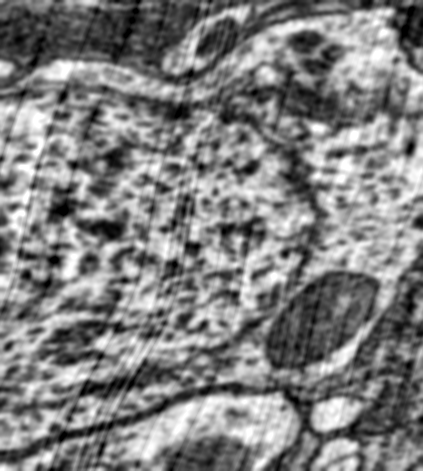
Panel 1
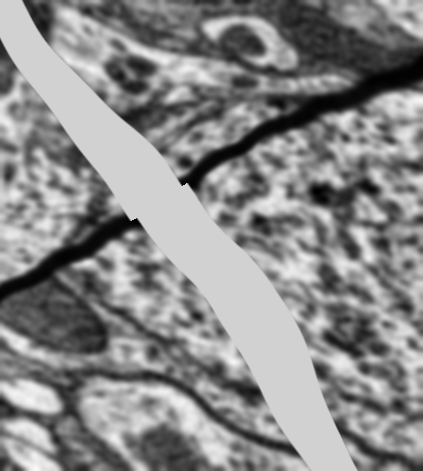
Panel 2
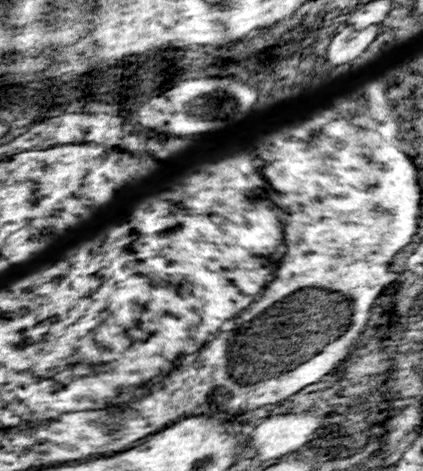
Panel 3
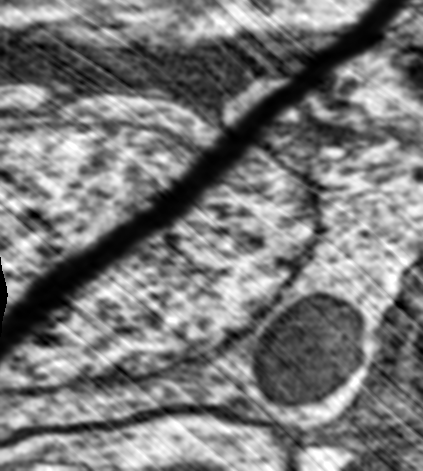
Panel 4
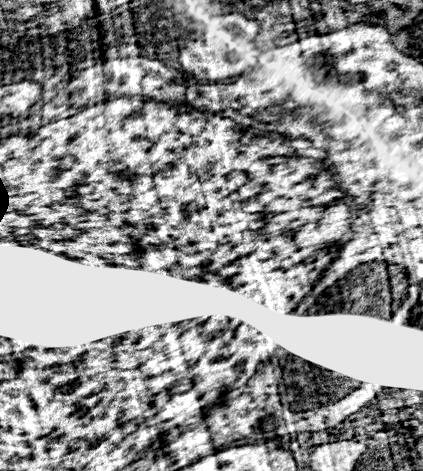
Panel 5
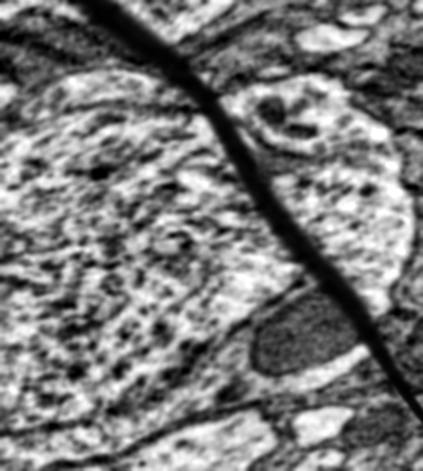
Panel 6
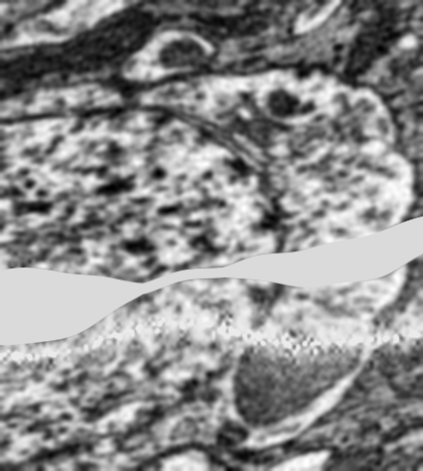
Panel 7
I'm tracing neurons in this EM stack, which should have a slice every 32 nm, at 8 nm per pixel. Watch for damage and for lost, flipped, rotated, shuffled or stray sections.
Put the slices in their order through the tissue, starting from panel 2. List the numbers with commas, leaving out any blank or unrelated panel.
2, 1, 4, 6, 5, 3, 7

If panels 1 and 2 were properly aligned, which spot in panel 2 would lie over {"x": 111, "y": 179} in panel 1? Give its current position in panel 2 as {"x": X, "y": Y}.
{"x": 313, "y": 141}

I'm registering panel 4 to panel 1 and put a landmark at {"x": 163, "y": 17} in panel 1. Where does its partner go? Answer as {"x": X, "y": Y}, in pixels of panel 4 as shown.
{"x": 223, "y": 55}

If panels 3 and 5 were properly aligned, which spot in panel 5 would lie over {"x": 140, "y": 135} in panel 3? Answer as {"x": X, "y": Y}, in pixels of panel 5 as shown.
{"x": 178, "y": 84}

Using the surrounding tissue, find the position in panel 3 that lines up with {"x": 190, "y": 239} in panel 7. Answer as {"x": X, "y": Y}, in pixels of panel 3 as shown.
{"x": 167, "y": 206}

